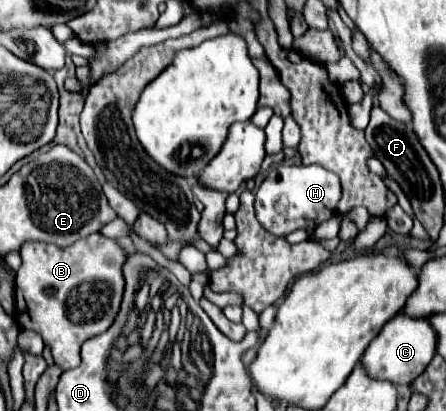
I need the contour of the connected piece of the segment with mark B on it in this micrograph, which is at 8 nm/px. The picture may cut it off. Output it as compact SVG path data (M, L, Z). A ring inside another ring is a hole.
M94 233L68 247L26 241L20 247L20 257L22 265L16 273L16 321L22 329L36 331L44 339L54 363L62 371L78 367L82 343L104 333L120 311L126 285L122 267L128 253L118 241ZM24 309L28 317L24 317Z

